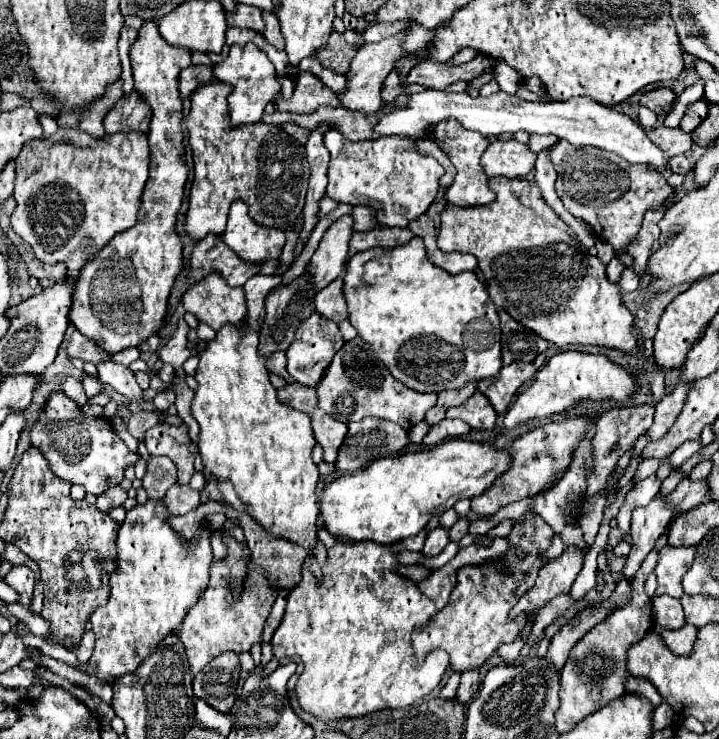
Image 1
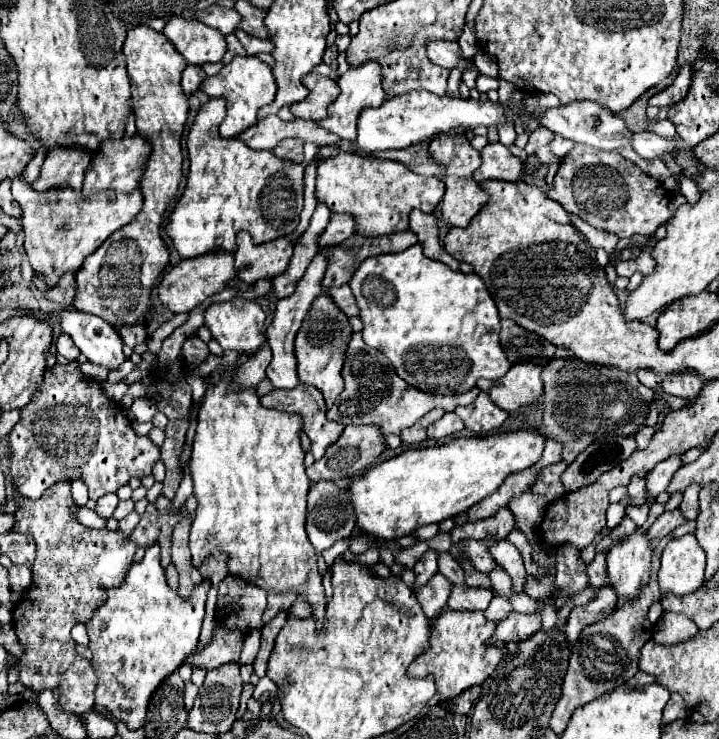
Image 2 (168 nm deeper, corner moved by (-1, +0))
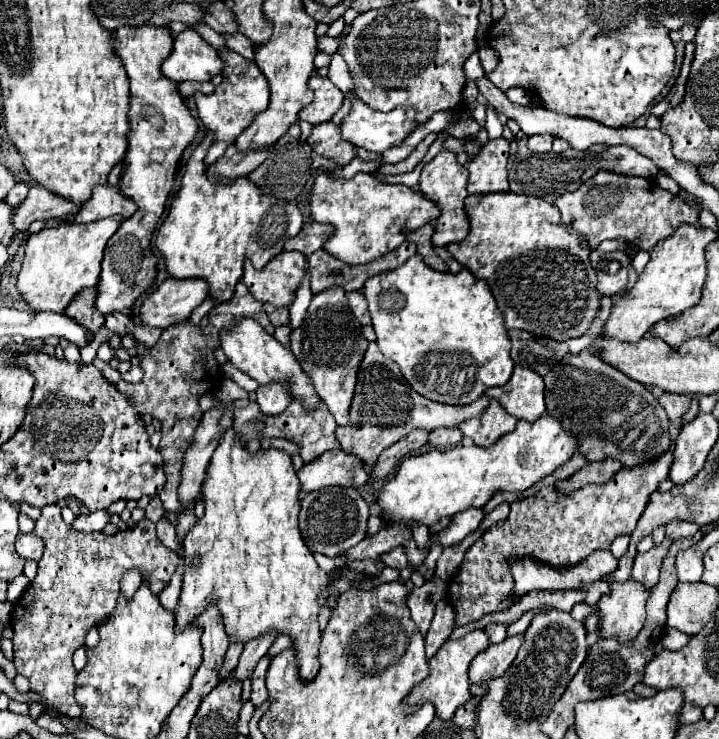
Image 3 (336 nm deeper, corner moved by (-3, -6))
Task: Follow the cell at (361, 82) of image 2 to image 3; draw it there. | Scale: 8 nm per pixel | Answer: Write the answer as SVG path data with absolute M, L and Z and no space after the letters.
M331 122L317 124L307 142L311 144L311 148L317 154L321 154L325 158L333 158L341 166L349 164L357 156L355 146L351 146L351 142L343 142L343 138L339 138L339 124L337 126Z

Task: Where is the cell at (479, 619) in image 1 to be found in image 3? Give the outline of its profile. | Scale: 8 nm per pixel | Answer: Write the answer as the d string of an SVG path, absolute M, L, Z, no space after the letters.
M473 630L473 632L467 632L463 638L459 638L459 640L447 640L439 650L437 650L437 654L429 660L429 676L423 680L423 682L419 682L413 690L411 690L411 694L407 696L407 704L409 704L409 710L407 712L411 712L411 708L413 706L417 706L419 702L433 702L433 706L435 706L435 712L437 712L437 716L441 718L441 720L451 720L451 716L453 716L453 712L459 708L459 706L463 706L469 698L471 698L471 690L469 690L469 678L467 678L467 668L469 668L469 664L471 664L471 660L479 654L479 652L483 652L485 648L489 646L489 636L487 636L487 632L485 630Z

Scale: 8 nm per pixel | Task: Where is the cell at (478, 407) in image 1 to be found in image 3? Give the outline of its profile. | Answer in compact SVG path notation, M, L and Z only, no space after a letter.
M491 400L489 408L479 418L469 418L467 422L461 422L459 430L477 446L491 446L503 434L515 430L515 424L517 418L507 414L497 400Z

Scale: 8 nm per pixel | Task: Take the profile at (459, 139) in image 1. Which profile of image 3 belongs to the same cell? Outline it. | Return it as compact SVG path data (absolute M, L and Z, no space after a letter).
M441 150L429 164L423 166L421 180L419 180L419 190L433 202L439 204L441 216L437 218L435 224L435 234L433 234L433 246L447 246L451 242L461 242L469 234L469 218L465 212L465 198L467 198L467 168L457 162L457 154L449 150Z

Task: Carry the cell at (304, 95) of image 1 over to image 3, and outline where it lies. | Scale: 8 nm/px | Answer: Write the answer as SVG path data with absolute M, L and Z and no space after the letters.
M313 74L309 78L309 88L315 92L315 100L299 112L299 120L305 120L313 126L331 120L343 104L343 92L329 78L323 78L319 74Z

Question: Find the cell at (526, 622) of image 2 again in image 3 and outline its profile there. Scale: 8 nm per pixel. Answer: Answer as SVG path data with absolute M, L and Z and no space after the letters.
M523 634L507 636L499 644L489 644L489 648L483 650L471 662L471 668L469 668L471 684L485 682L485 680L491 680L495 676L501 676L511 666L511 662L515 660L521 644L523 644Z

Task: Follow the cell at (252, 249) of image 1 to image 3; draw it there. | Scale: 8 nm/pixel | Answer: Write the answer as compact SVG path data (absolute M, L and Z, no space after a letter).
M281 252L273 260L269 260L261 270L255 270L251 260L245 260L243 266L243 282L249 288L249 292L259 302L271 302L273 306L289 306L295 298L295 290L305 274L305 258L299 252Z

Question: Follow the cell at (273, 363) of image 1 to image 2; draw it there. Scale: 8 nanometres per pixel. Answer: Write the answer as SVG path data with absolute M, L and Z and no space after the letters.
M315 254L315 258L311 260L307 272L303 274L303 278L297 284L297 292L293 296L289 296L289 300L279 300L277 302L273 322L267 328L267 340L269 340L269 346L273 350L273 360L267 366L267 376L265 378L273 384L273 388L289 390L289 388L295 388L297 382L299 382L299 378L297 378L297 360L295 360L295 352L293 352L293 342L295 342L295 334L297 334L297 330L301 326L303 316L311 308L311 302L323 290L321 288L321 276L323 274L325 274L325 254Z

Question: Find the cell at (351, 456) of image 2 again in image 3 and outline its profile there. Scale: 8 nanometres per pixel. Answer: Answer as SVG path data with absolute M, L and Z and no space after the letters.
M331 450L321 454L315 462L305 464L297 472L303 492L327 488L327 486L363 486L369 476L365 472L365 464L359 456L345 450Z

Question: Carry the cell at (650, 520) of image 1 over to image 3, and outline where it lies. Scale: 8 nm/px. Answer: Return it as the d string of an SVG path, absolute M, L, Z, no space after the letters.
M639 580L611 582L611 592L603 594L597 602L601 610L601 630L599 634L609 638L617 636L621 642L635 638L645 622L645 602L649 590Z

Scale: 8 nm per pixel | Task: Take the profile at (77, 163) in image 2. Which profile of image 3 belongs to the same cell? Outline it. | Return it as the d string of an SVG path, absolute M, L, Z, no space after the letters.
M31 186L27 198L15 208L13 224L17 238L15 244L9 248L9 258L13 258L13 254L17 252L21 234L29 228L33 220L49 220L49 218L65 218L65 216L75 218L79 208L81 208L79 204L67 202L67 198L59 198L57 194L43 190L43 186Z

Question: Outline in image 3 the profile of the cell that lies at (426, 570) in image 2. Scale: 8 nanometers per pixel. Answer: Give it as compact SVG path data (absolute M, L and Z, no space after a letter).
M433 578L433 580L427 580L423 586L413 588L413 592L409 594L407 604L411 610L411 618L417 624L421 634L427 632L435 612L435 604L441 598L445 598L445 592L447 592L447 584L439 578Z

